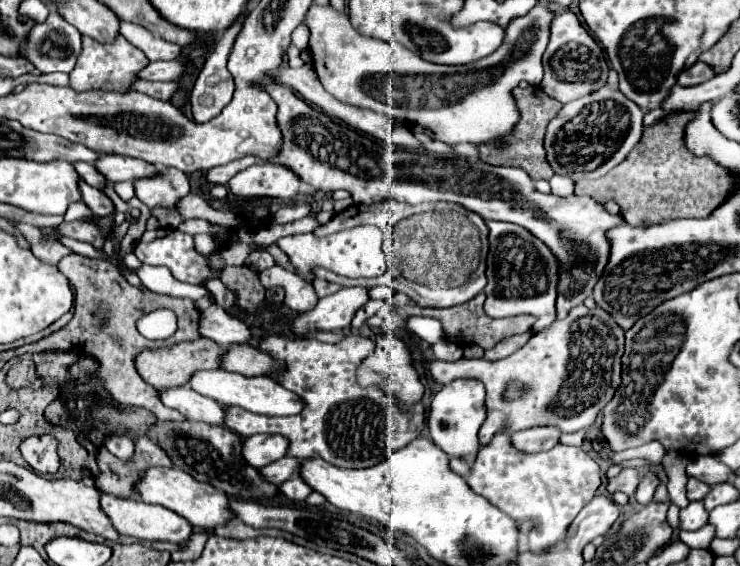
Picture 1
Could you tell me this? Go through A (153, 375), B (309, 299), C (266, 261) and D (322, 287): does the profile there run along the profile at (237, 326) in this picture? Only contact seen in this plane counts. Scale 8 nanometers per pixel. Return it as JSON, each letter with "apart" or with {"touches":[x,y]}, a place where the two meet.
{"A":{"touches":[213,341]},"B":"apart","C":"apart","D":"apart"}

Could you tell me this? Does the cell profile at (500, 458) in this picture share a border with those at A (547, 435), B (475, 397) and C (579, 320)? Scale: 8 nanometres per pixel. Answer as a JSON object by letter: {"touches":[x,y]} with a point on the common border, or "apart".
{"A":{"touches":[528,452]},"B":{"touches":[475,456]},"C":{"touches":[497,434]}}

